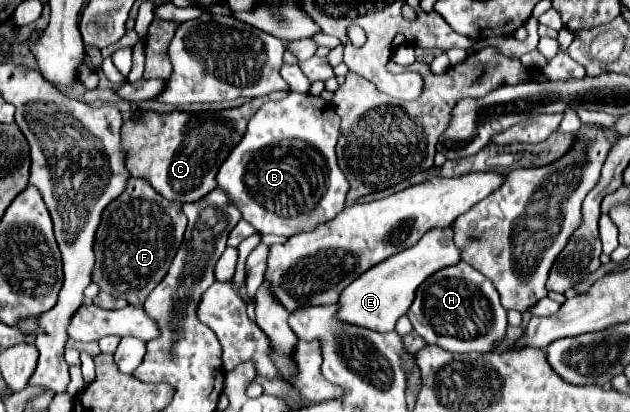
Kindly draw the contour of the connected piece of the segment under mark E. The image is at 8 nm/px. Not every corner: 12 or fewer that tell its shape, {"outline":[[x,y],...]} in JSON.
{"outline":[[453,227],[429,229],[347,285],[339,319],[383,333],[417,287],[457,265]]}

